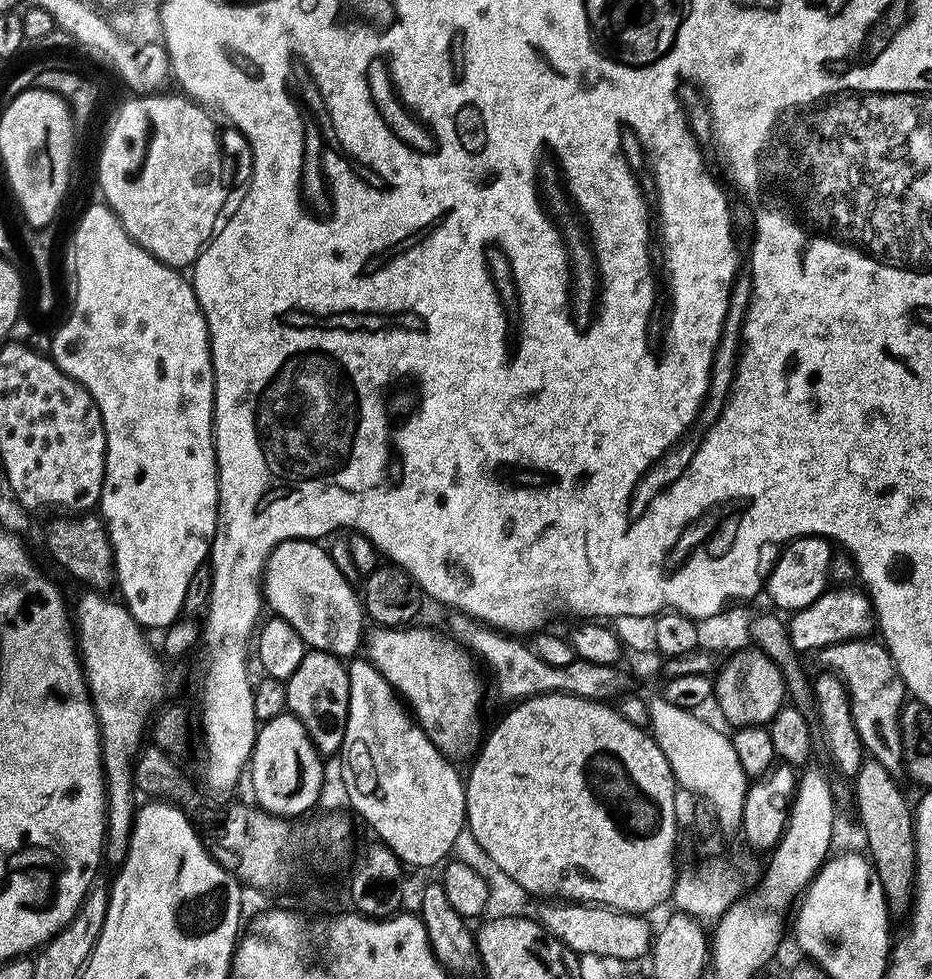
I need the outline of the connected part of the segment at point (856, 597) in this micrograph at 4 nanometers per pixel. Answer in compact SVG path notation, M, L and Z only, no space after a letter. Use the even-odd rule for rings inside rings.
M836 588L825 590L822 595L810 606L801 608L798 612L791 613L787 621L790 642L801 654L819 653L821 648L846 642L847 640L859 640L867 637L868 632L874 628L874 613L872 602L868 598L868 593L856 588Z

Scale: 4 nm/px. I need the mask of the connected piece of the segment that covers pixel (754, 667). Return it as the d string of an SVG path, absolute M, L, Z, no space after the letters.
M756 646L736 650L727 657L720 677L715 677L714 703L720 712L736 728L745 728L755 724L768 726L781 707L786 704L784 675L771 658Z

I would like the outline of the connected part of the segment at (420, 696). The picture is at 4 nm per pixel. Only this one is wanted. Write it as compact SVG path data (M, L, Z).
M418 625L401 626L396 629L371 627L365 633L362 644L365 657L409 706L418 726L433 745L452 762L464 759L467 761L479 751L484 736L480 720L482 684L474 670L475 663L471 655L457 642L442 634L438 636L436 631Z

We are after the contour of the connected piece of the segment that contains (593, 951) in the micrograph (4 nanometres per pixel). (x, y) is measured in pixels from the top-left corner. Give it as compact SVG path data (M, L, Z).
M544 902L538 919L552 937L565 944L569 950L581 957L602 955L625 962L638 960L651 953L654 933L639 912L619 912L607 904L582 904L579 902Z

